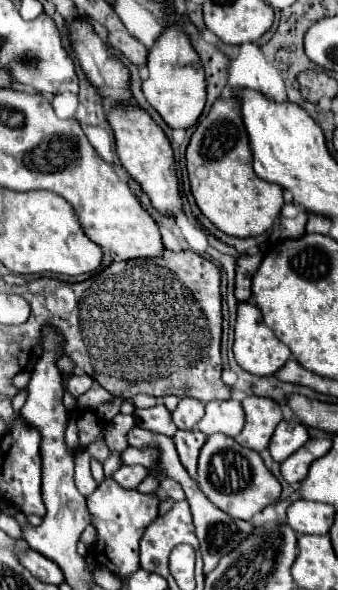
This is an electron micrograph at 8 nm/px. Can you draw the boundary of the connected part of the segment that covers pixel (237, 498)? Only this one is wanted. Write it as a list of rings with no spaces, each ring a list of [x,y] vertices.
[[[226,434],[208,436],[202,446],[198,460],[198,484],[220,510],[240,520],[250,520],[256,512],[264,510],[268,504],[276,504],[280,498],[280,482],[264,466],[260,454],[238,446],[238,442],[234,438],[226,438]]]

